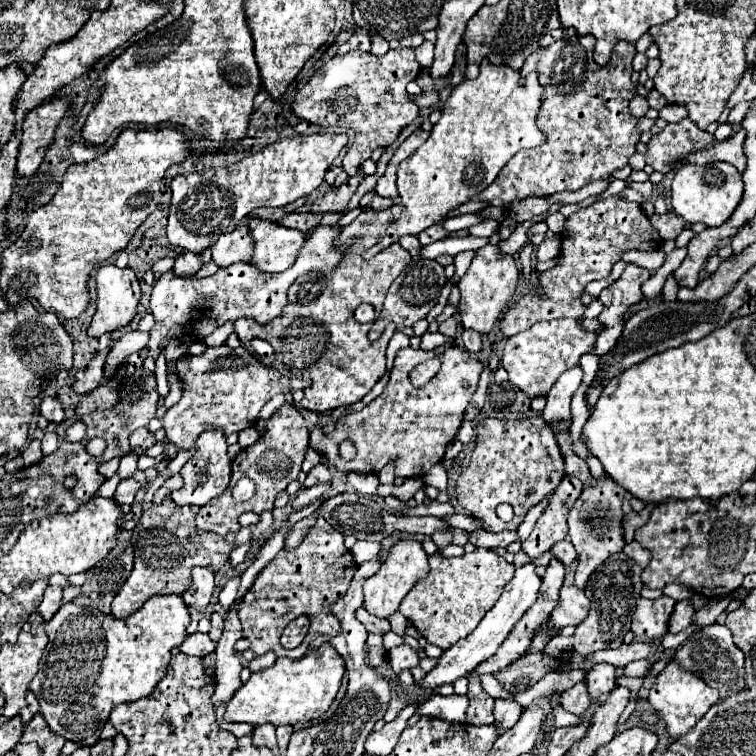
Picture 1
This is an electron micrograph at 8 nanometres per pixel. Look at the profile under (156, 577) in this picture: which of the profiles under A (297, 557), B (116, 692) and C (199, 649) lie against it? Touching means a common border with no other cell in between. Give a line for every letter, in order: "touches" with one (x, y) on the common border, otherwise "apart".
A: apart
B: touches (143, 603)
C: apart

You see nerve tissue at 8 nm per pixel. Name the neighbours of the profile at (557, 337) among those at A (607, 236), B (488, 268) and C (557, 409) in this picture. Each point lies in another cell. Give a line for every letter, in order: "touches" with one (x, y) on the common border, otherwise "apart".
A: touches (544, 321)
B: apart
C: touches (558, 377)

